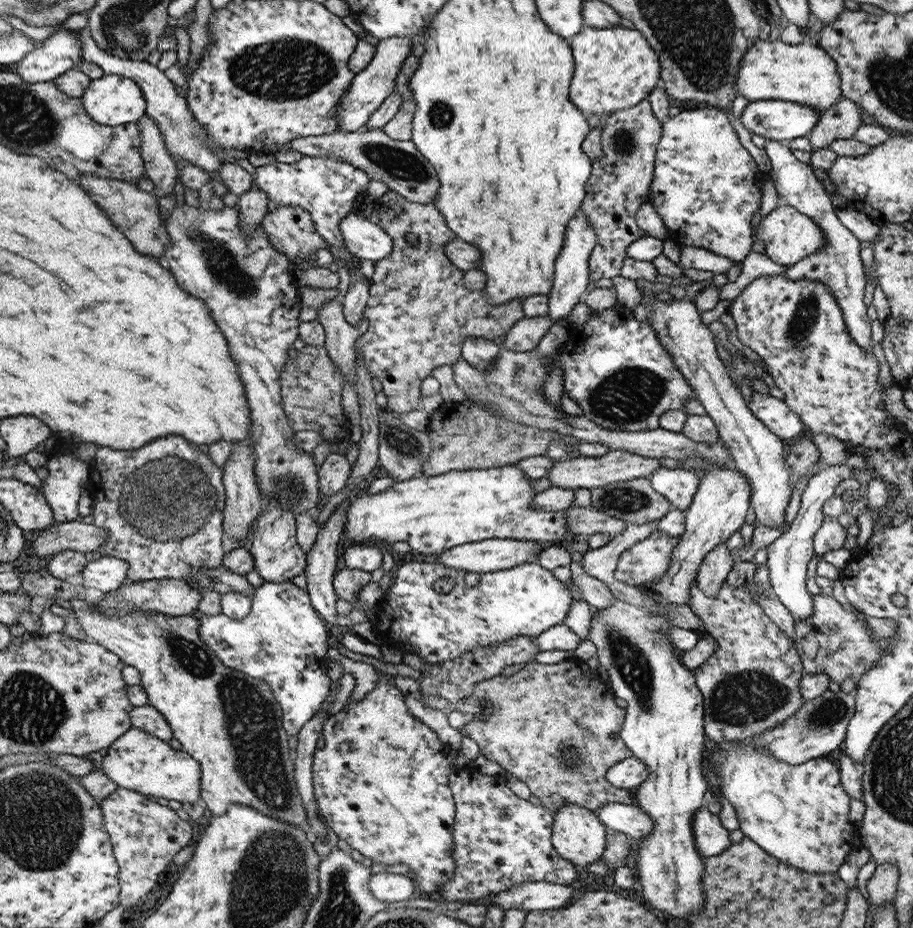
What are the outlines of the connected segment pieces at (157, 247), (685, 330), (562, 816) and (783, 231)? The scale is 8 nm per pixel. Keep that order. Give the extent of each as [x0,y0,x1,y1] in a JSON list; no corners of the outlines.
[[78,174,171,261],[638,288,792,534],[551,804,606,868],[752,205,824,265]]

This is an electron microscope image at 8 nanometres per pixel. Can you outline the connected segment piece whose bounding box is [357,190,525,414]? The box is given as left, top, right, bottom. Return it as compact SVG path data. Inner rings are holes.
M389 190L386 194L384 194L384 196L382 196L382 198L375 202L375 206L376 212L378 212L378 216L380 218L378 225L380 225L380 227L382 227L383 230L392 238L393 248L392 252L390 252L390 256L386 256L382 260L374 262L374 274L372 274L371 279L367 279L370 286L370 292L364 317L368 318L368 328L366 328L366 332L364 332L364 334L362 334L359 338L359 347L357 350L360 352L360 355L364 357L364 363L366 363L366 367L368 367L368 371L370 371L372 378L379 378L382 383L384 394L388 400L388 409L395 413L397 412L398 414L406 414L406 412L412 412L412 410L421 408L420 388L422 388L422 381L424 378L432 375L434 368L438 368L438 366L446 366L446 364L454 364L458 361L458 359L460 359L460 357L462 357L462 341L464 341L466 337L482 337L492 341L496 337L506 334L509 328L512 328L513 324L516 324L516 322L518 322L521 318L525 317L525 314L523 312L522 298L512 298L512 301L502 304L501 306L488 305L488 296L486 296L486 292L483 290L468 290L468 288L464 286L464 270L456 268L456 265L452 264L451 260L448 260L448 256L444 254L444 244L447 244L450 240L457 238L456 234L448 228L448 224L446 224L446 220L444 216L442 216L442 212L438 211L433 204L418 204L410 202L406 198L400 197L396 191ZM408 233L414 233L414 235L416 235L416 238L418 239L417 246L408 245L406 238L404 238L404 235L407 235Z

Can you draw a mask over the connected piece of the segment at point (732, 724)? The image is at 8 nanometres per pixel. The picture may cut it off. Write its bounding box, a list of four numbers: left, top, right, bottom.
[688,579,806,744]

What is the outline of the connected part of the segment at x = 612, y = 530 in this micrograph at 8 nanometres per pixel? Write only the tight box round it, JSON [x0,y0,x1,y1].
[564,505,628,539]

